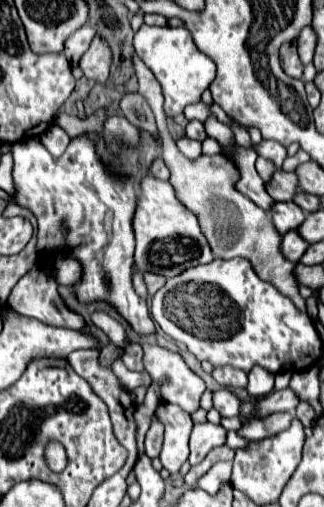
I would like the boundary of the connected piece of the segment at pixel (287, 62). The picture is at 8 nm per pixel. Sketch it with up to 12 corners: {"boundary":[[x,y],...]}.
{"boundary":[[298,39],[280,47],[280,65],[286,75],[302,79],[304,65]]}

